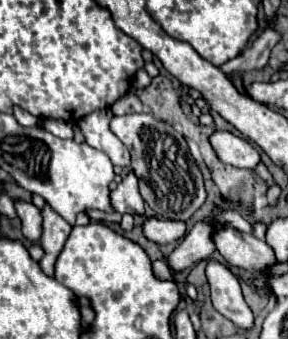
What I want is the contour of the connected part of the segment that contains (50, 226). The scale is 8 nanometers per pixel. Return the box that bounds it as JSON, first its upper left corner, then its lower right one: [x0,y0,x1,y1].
[39,203,71,275]

